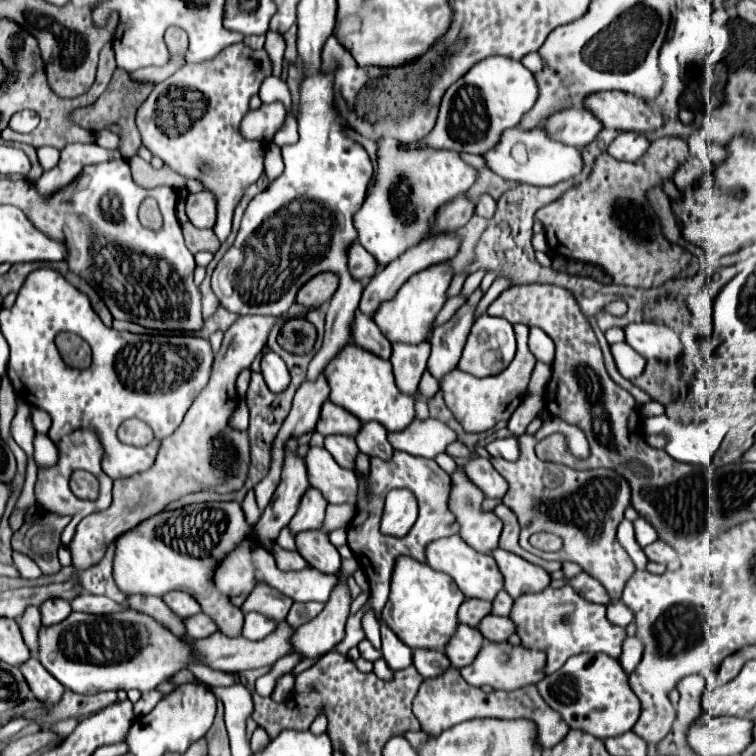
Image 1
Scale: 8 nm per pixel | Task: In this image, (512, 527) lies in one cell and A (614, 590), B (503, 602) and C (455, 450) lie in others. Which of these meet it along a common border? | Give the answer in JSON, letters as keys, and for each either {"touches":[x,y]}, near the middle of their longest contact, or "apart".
{"A":{"touches":[516,516]},"B":"apart","C":"apart"}

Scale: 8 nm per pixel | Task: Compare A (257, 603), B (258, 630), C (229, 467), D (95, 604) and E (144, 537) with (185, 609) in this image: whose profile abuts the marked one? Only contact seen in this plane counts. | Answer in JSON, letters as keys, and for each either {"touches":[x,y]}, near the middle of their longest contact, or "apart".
{"A":"apart","B":"apart","C":"apart","D":"apart","E":{"touches":[186,593]}}

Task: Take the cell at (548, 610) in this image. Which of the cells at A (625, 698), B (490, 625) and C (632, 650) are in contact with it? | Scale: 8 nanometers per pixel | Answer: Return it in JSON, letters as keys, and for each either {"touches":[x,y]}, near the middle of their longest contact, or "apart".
{"A":{"touches":[583,653]},"B":{"touches":[513,623]},"C":{"touches":[622,647]}}

